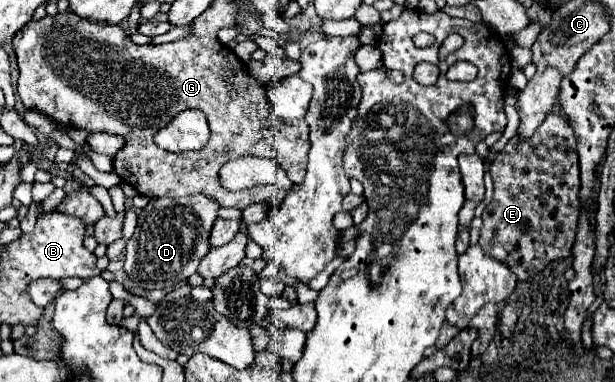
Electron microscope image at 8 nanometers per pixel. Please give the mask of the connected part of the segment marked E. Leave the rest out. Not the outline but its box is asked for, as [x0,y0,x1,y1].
[482,114,580,280]

